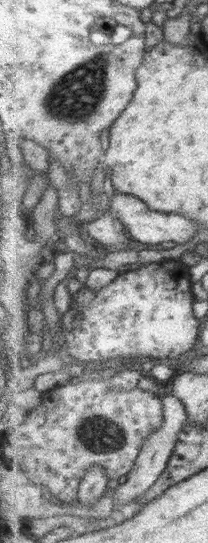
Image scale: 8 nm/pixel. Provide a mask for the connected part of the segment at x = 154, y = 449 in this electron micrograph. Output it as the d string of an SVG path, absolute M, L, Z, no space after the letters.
M170 393L170 396L163 398L162 401L165 406L165 419L162 426L158 427L158 430L146 439L138 463L135 463L136 468L131 471L127 481L111 492L114 503L129 503L131 500L143 495L163 475L168 467L176 443L179 441L181 430L188 423L188 413L183 401L172 393Z

